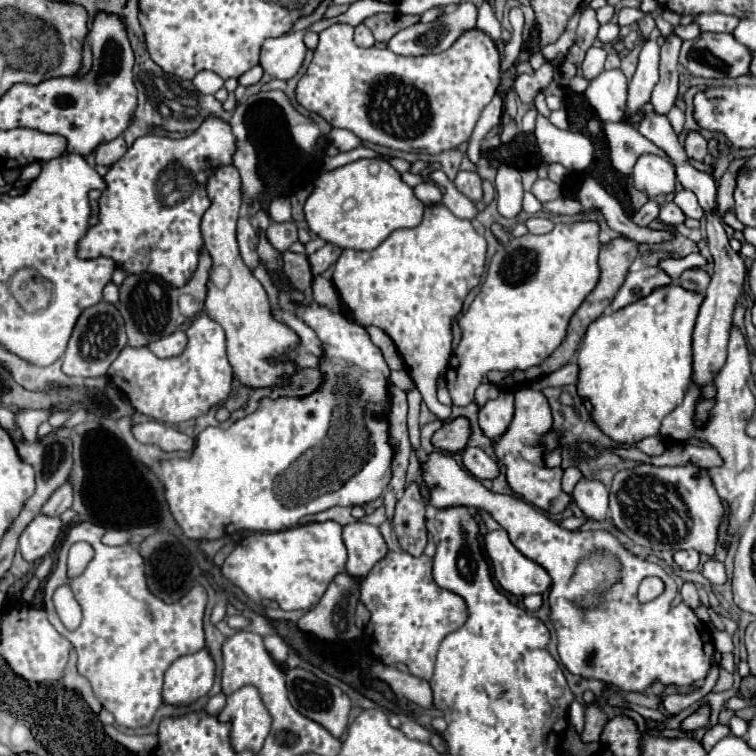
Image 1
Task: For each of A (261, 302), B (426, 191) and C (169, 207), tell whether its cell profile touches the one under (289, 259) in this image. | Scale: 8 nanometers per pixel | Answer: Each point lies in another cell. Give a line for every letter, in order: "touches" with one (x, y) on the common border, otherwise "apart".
A: apart
B: apart
C: apart

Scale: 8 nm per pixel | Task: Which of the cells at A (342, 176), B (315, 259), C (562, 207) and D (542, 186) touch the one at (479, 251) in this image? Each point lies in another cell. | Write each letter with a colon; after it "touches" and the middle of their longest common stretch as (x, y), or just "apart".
A: touches (388, 235)
B: touches (337, 259)
C: apart
D: apart

